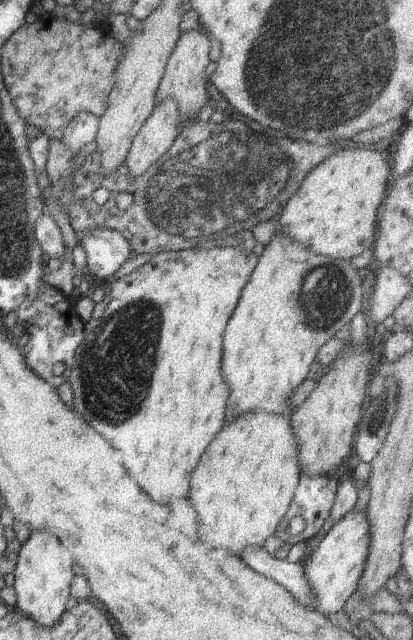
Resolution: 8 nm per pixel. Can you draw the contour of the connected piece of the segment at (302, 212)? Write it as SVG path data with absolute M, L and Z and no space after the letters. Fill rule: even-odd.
M360 148L338 151L330 154L321 164L314 166L301 181L297 192L288 200L279 215L281 231L290 239L304 247L313 249L317 254L350 260L375 243L377 220L388 185L392 181L393 171L388 166L387 158L378 150Z

